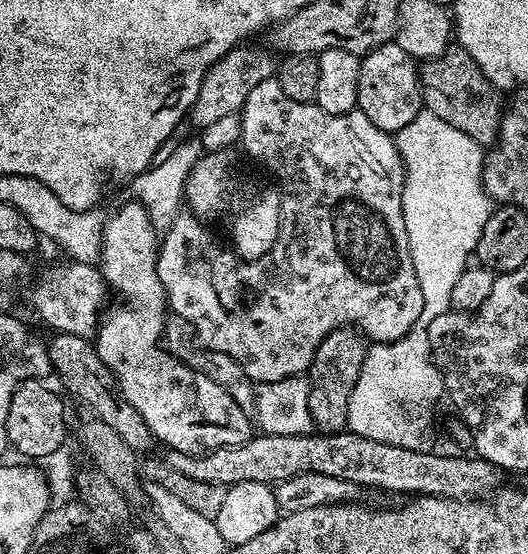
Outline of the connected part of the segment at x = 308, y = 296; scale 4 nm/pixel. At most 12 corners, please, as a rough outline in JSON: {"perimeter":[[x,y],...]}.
{"perimeter":[[261,80],[273,248],[162,231],[167,305],[256,384],[420,325],[403,157]]}

